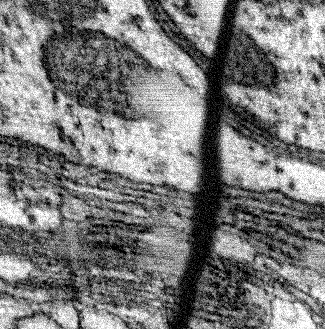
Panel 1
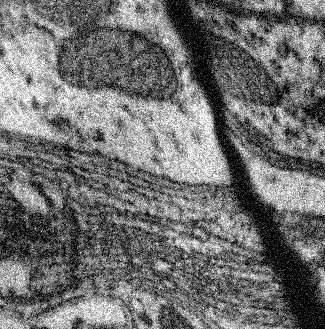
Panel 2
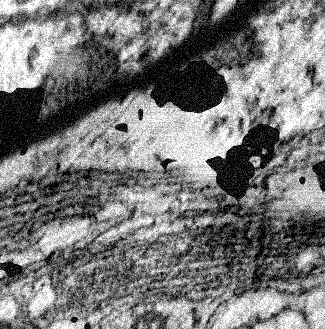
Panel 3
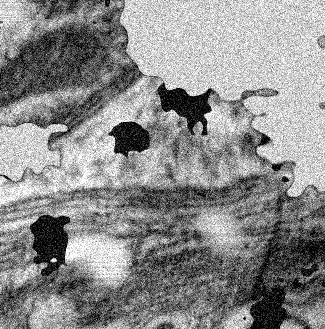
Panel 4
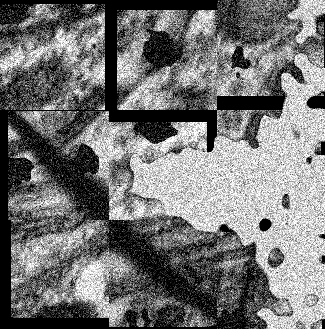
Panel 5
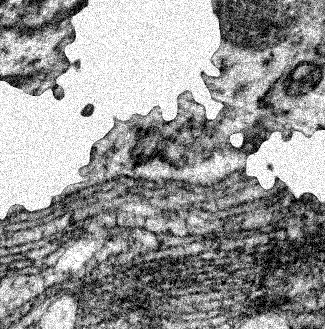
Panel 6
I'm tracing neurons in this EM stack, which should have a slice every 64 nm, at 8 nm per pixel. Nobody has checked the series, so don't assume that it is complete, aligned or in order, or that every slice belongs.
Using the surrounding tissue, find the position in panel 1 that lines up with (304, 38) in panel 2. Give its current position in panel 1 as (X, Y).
(312, 24)

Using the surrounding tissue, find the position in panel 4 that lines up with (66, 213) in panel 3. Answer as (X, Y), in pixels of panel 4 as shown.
(75, 226)

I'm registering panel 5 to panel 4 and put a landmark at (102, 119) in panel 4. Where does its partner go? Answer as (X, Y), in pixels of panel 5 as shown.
(87, 137)

